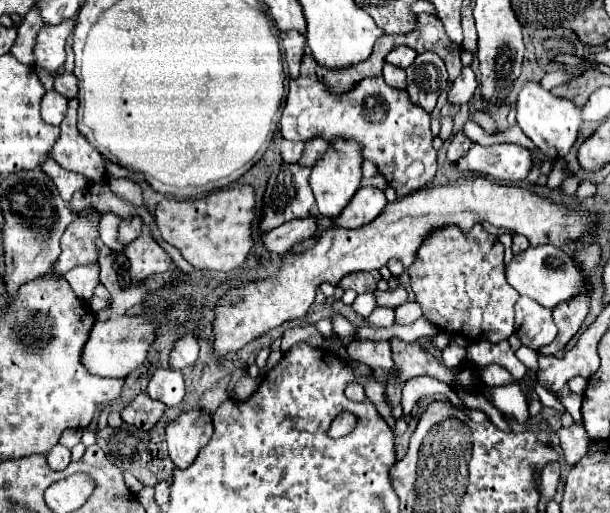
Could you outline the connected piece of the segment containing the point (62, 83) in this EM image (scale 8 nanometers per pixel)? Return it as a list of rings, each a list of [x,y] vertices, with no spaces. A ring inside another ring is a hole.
[[[62,72],[56,76],[54,80],[54,90],[62,96],[66,96],[68,100],[76,98],[78,96],[78,78],[74,74],[68,74],[68,72]]]

